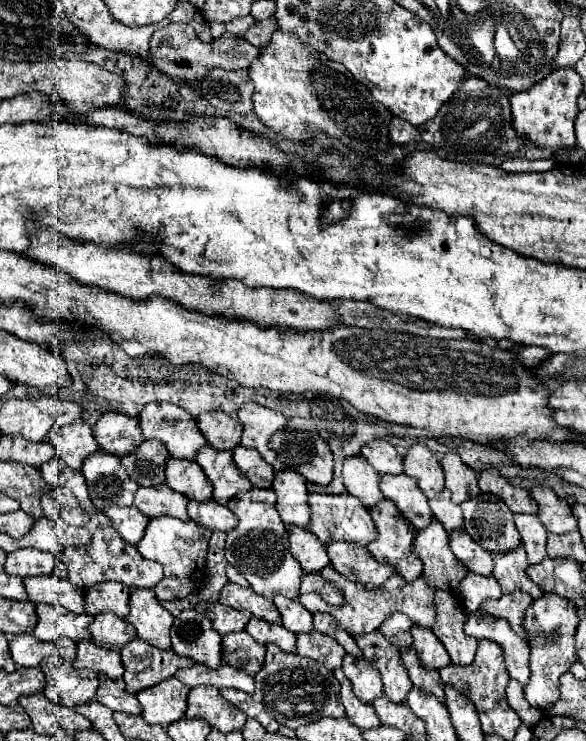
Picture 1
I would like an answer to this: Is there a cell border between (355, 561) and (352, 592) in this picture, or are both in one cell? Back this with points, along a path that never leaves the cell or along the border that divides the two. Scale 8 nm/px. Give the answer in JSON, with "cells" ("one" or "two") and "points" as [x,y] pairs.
{"cells":"two","points":[[330,564],[340,575],[354,583],[361,583],[361,586],[369,590],[376,590],[378,587],[383,586],[395,574]]}

